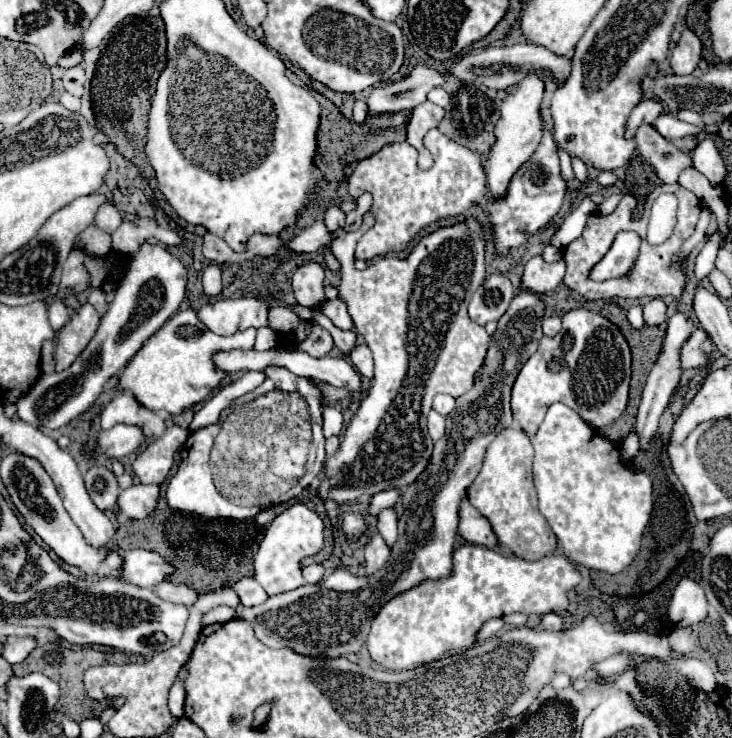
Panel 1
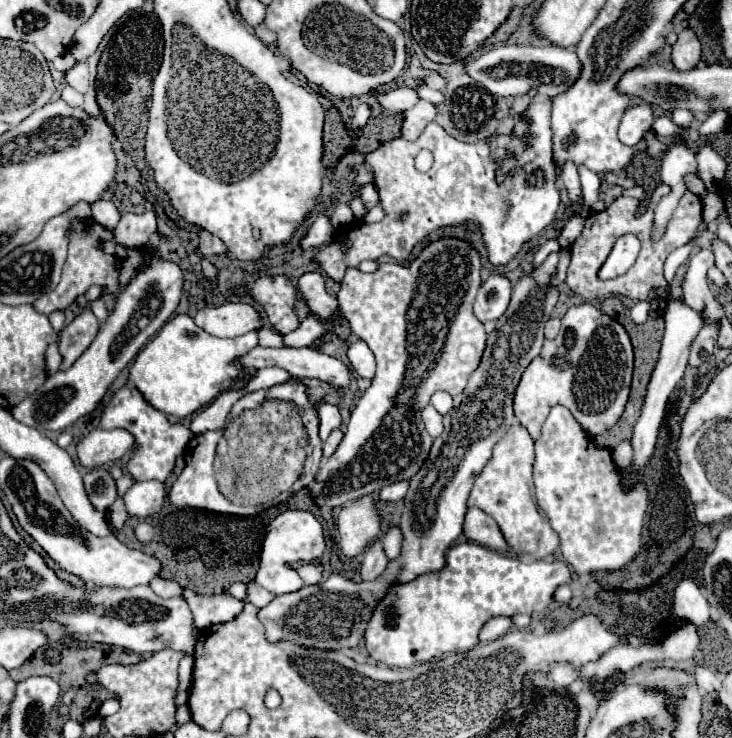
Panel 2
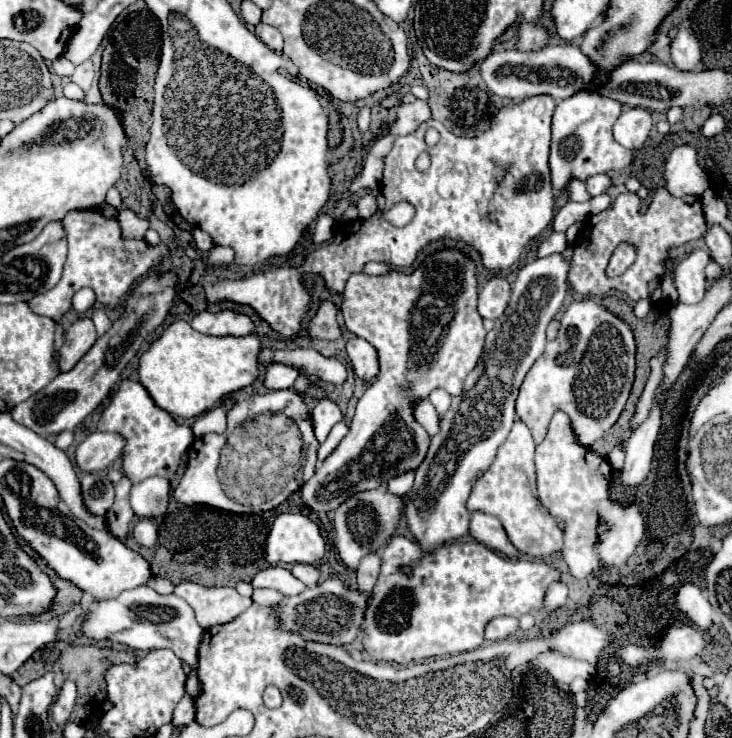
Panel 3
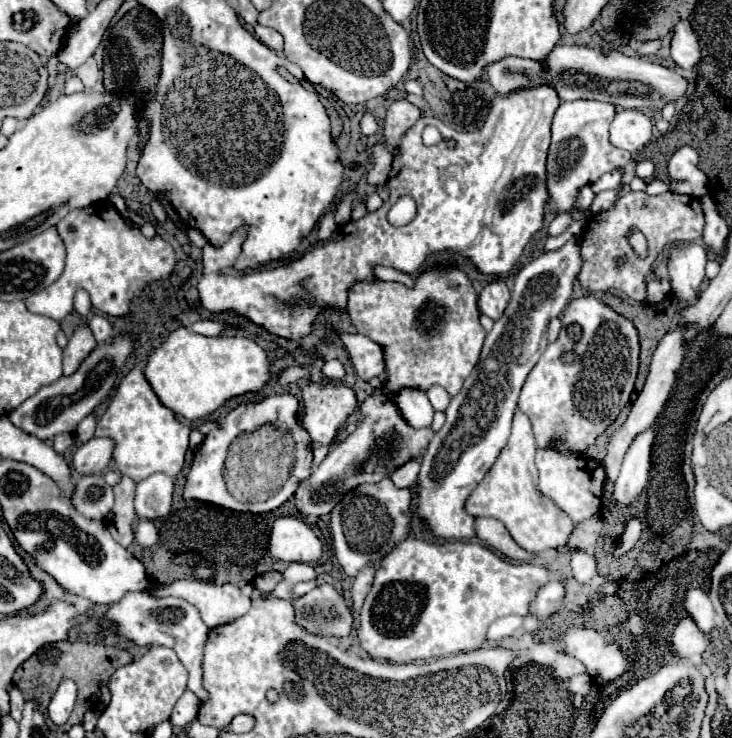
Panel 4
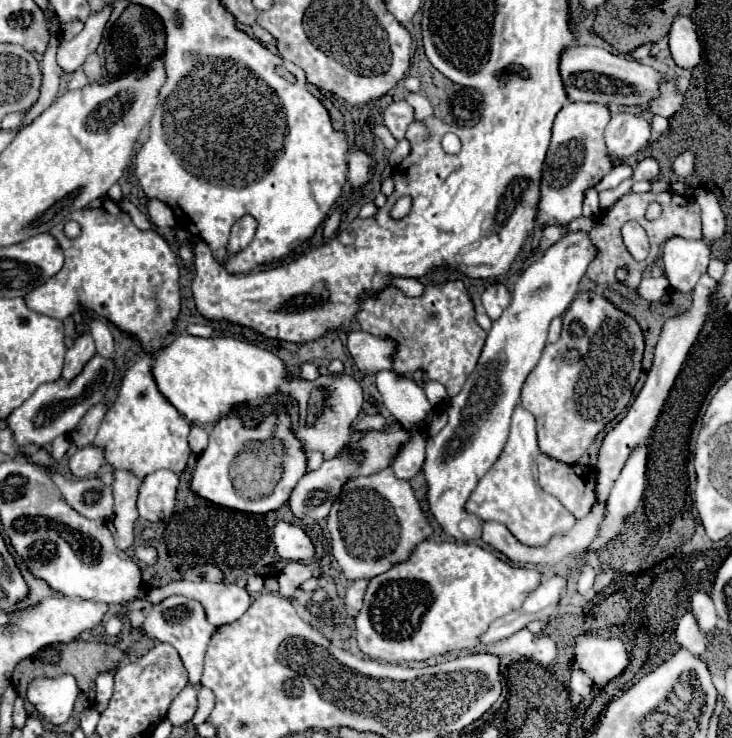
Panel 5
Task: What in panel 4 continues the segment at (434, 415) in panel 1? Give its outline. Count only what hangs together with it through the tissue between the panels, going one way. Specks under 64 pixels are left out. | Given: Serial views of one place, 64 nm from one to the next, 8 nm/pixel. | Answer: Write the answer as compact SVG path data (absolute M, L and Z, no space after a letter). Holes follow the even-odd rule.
M402 388L394 396L394 404L398 406L400 416L412 426L412 428L424 428L432 424L434 408L420 388Z

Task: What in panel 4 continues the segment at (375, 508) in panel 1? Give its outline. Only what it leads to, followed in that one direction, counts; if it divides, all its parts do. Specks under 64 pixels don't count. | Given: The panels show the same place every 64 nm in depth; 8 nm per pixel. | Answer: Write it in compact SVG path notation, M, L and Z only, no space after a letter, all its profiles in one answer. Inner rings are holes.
M410 458L410 460L404 462L402 466L398 466L398 468L392 472L394 484L396 484L398 488L410 488L412 482L416 482L416 478L418 478L420 464L422 464L422 458Z

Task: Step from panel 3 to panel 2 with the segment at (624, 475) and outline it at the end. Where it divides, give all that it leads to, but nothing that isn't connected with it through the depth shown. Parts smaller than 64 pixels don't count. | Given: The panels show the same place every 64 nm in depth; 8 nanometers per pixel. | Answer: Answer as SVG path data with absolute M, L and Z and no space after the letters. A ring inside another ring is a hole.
M670 300L666 304L666 312L664 312L664 320L666 320L666 332L664 332L664 340L662 340L662 350L660 350L660 358L656 362L656 368L652 372L650 384L648 384L648 392L646 392L646 400L642 406L642 414L634 426L634 434L632 434L632 464L630 470L632 472L642 472L646 468L646 464L650 462L650 456L654 454L654 446L656 446L656 438L658 438L658 428L664 420L664 410L668 404L668 398L672 394L672 390L676 388L676 384L682 380L684 370L688 366L688 354L690 354L690 346L694 342L694 338L698 336L700 328L706 324L706 320L700 316L702 312L698 310L688 310L688 306L680 300Z

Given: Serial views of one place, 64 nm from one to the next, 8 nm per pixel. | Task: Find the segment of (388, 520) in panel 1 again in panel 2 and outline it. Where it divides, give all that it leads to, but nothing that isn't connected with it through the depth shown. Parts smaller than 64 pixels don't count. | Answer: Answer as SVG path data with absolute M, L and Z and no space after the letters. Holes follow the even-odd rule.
M390 528L382 536L382 544L384 544L384 552L386 552L388 560L400 558L400 554L402 554L402 532L398 528Z

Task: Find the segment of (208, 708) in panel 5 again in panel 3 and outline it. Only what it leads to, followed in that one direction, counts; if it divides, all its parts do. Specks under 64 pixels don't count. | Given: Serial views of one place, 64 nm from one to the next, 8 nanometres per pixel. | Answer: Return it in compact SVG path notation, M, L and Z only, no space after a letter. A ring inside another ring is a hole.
M140 586L128 592L122 592L116 600L94 602L86 610L86 620L82 632L94 640L112 640L126 644L134 650L154 650L170 648L174 654L190 666L190 678L186 682L186 692L190 696L200 694L200 680L196 676L198 668L198 646L204 636L204 628L196 622L194 610L186 600L180 600L174 594L162 596L148 586Z

